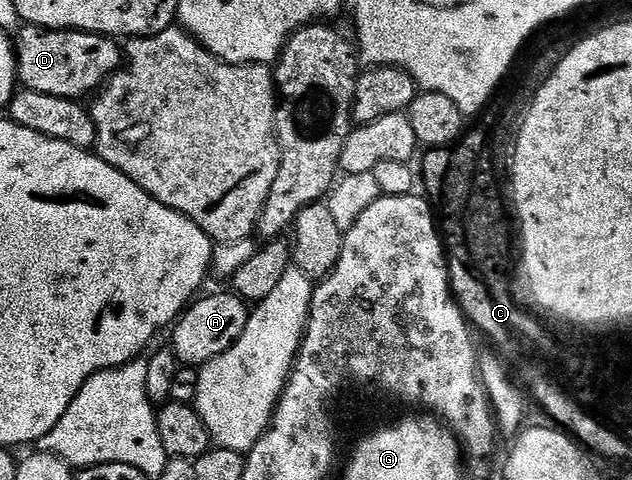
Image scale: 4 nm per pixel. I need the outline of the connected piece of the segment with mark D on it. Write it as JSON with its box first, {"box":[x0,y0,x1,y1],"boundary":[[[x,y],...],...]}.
{"box":[16,24,124,101],"boundary":[[[31,24],[22,28],[26,29],[20,30],[18,37],[16,33],[16,77],[25,88],[37,93],[67,97],[70,101],[89,98],[97,94],[123,64],[124,53],[119,42],[101,33],[51,31]]]}

